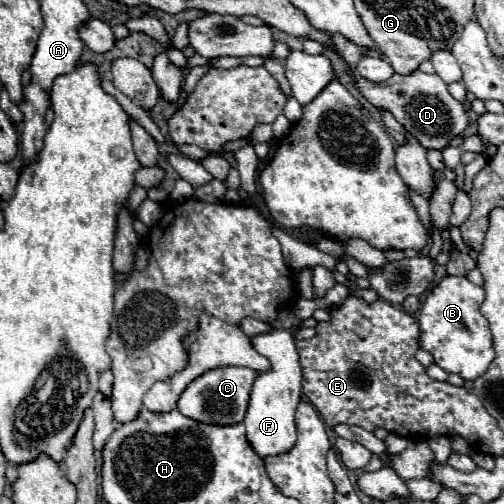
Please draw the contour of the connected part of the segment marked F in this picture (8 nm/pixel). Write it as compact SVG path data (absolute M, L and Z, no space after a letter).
M274 329L268 335L256 335L252 337L252 343L258 353L262 353L270 363L272 369L266 373L260 373L254 381L250 403L246 411L246 437L252 449L258 453L260 459L288 453L296 443L296 425L294 425L294 413L302 399L302 369L298 363L298 353L294 345L294 337L290 331Z

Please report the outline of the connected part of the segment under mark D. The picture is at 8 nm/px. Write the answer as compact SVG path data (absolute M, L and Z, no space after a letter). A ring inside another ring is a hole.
M350 71L348 75L370 105L374 105L378 111L382 109L390 111L394 119L402 123L404 129L412 133L424 149L438 149L438 151L446 149L450 141L454 137L460 137L470 123L464 105L448 93L446 83L438 75L426 75L422 71L414 71L414 75L392 75L384 83L372 83L354 71Z

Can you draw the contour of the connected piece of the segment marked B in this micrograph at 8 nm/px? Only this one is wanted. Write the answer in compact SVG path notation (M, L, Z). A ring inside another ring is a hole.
M444 277L426 297L426 303L420 309L420 343L422 349L430 351L436 365L446 373L456 373L462 379L474 381L484 375L488 365L494 359L492 335L488 321L480 313L484 301L484 289L470 283L466 277Z

